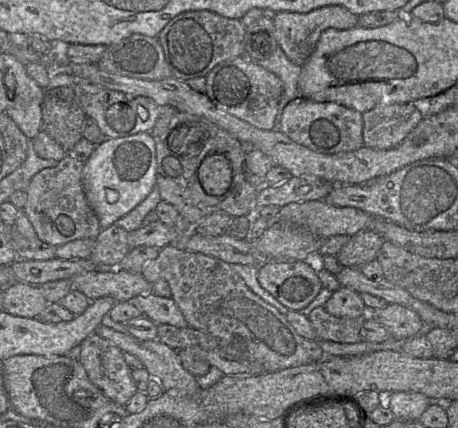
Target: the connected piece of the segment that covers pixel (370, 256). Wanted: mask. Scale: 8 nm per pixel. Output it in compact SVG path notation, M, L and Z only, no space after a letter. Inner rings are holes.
M362 231L349 237L347 243L336 255L344 267L360 267L377 259L384 239L375 231Z

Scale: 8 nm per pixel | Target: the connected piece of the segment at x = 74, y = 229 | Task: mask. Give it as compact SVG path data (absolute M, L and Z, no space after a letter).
M67 154L55 167L39 171L31 179L23 212L34 227L38 238L54 247L77 239L95 239L101 226L89 205L82 184L84 163Z

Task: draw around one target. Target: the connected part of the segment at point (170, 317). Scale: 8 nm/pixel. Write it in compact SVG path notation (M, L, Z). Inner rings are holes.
M154 294L139 295L127 301L138 308L142 315L156 324L168 324L174 327L187 327L187 322L172 298Z

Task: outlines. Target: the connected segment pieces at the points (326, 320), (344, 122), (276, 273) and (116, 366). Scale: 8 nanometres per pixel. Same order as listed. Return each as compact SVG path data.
M324 307L314 308L308 315L318 341L358 343L362 341L360 330L366 316L349 318L329 314Z
M298 96L284 108L277 129L294 142L322 154L350 152L364 146L361 112L335 102L316 102Z
M268 260L258 268L258 282L289 311L308 306L323 289L307 261Z
M96 333L84 339L79 346L79 362L89 380L109 399L126 406L138 390L123 352Z

